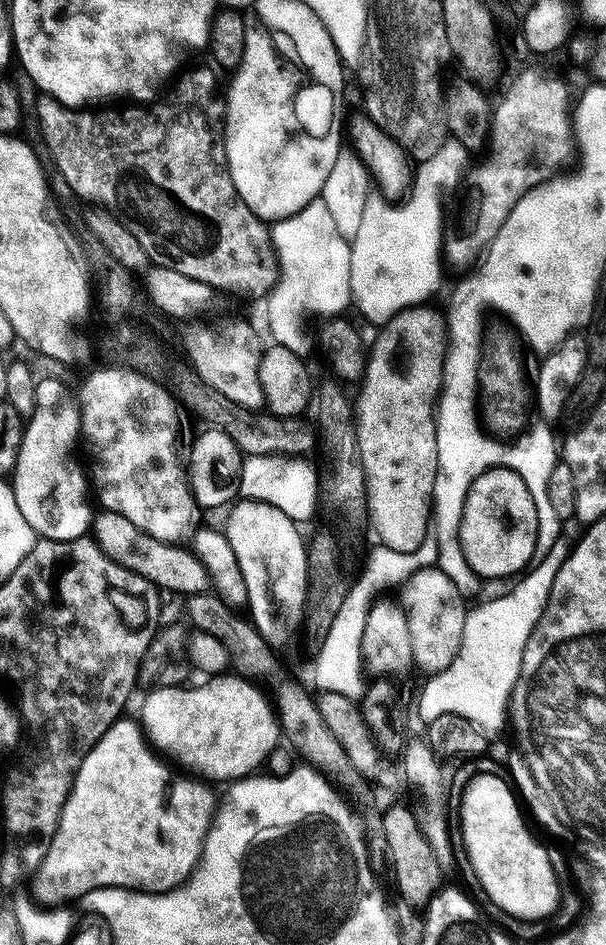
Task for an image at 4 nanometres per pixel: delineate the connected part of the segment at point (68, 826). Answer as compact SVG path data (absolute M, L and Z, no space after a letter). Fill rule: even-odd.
M121 718L112 724L76 775L52 845L30 880L31 898L40 906L64 906L67 900L79 901L87 892L99 888L127 888L149 894L170 892L181 887L200 863L218 796L208 789L211 787L207 783L196 778L176 780L172 784L169 765L150 747L141 725L135 719L128 719Z

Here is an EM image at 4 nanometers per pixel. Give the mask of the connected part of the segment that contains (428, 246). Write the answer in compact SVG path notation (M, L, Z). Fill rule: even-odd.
M447 137L430 159L419 163L417 174L415 171L412 187L412 197L402 202L392 201L378 190L371 191L367 204L363 206L361 225L356 235L356 245L351 252L351 294L355 308L375 326L383 326L396 315L410 309L419 307L420 304L432 297L438 290L442 280L442 194L448 186L456 185L460 180L462 170L467 171L470 163L470 152L458 142Z

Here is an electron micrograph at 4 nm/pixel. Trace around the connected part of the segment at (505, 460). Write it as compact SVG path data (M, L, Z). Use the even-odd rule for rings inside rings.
M442 428L436 429L436 441L438 442L438 466L435 470L434 490L432 491L433 513L430 517L432 525L436 528L436 539L438 541L438 556L436 566L452 582L460 596L471 598L480 590L481 577L471 569L460 542L460 526L463 514L463 504L467 492L473 480L492 467L511 468L523 478L529 488L537 510L537 540L534 552L529 562L529 567L534 568L542 563L548 556L554 542L562 536L563 523L557 518L553 503L549 501L548 480L554 466L552 461L557 459L558 448L554 446L556 438L554 434L534 434L540 438L514 438L514 442L494 444L478 434L470 434L470 438L460 442L460 452L450 450L450 434L446 434Z

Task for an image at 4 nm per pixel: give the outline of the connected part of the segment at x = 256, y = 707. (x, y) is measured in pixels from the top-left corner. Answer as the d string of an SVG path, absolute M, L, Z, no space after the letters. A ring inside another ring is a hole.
M216 674L209 680L212 681L201 688L153 687L152 694L144 702L144 709L140 716L138 715L139 723L151 747L163 753L169 761L177 760L182 767L189 768L192 771L189 773L208 782L243 780L257 771L256 767L275 750L276 743L281 743L282 735L277 715L269 699L267 702L249 679L243 679L236 674Z

